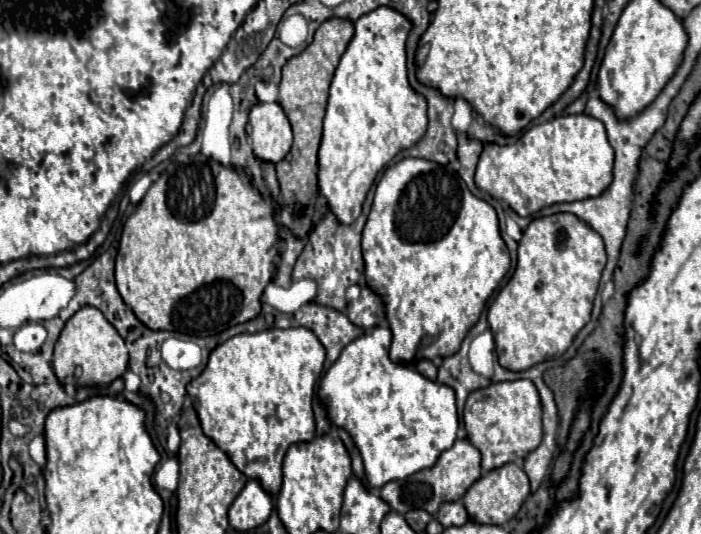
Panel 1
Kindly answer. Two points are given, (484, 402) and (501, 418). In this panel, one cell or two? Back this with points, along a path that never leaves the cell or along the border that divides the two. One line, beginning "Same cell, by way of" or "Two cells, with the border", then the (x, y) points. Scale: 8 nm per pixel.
Same cell, by way of (493, 411)

